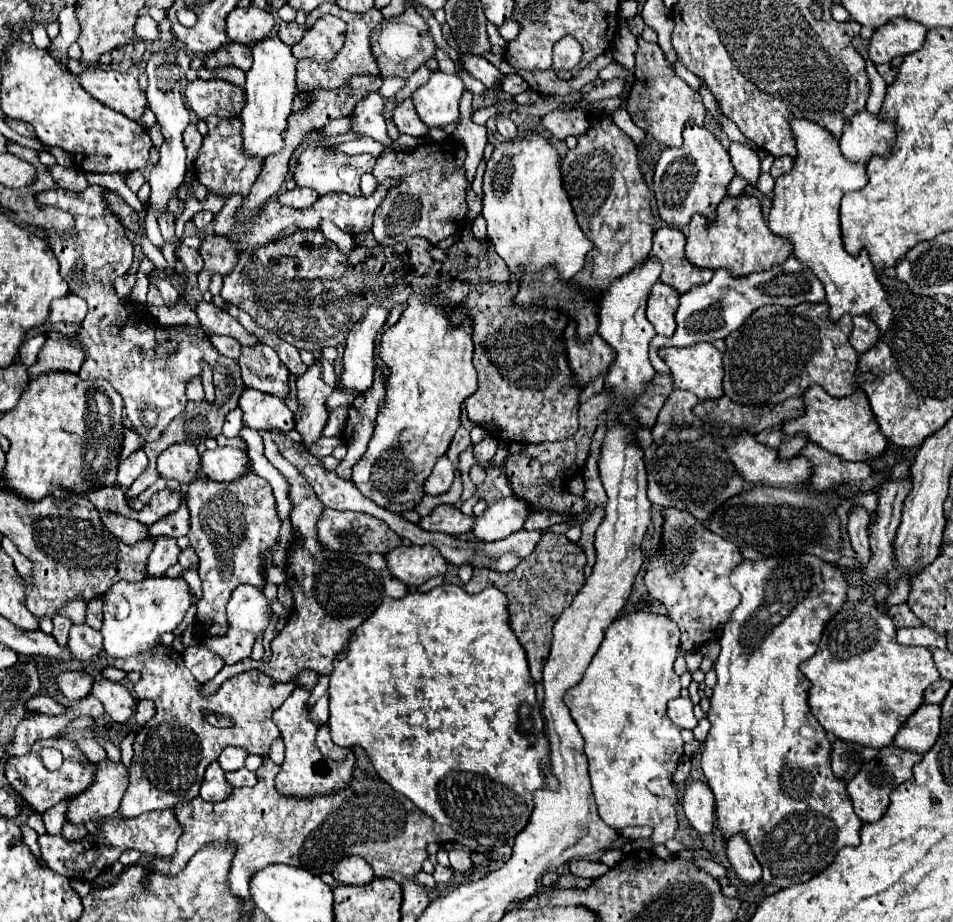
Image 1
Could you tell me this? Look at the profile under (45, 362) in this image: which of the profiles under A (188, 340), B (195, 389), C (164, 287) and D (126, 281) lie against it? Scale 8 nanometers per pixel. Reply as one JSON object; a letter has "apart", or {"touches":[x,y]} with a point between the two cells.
{"A":{"touches":[70,345]},"B":"apart","C":"apart","D":"apart"}

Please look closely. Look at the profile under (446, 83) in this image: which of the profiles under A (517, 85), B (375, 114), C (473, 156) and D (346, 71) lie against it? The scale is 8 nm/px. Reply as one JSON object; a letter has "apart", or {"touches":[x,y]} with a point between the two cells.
{"A":"apart","B":"apart","C":{"touches":[458,107]},"D":"apart"}

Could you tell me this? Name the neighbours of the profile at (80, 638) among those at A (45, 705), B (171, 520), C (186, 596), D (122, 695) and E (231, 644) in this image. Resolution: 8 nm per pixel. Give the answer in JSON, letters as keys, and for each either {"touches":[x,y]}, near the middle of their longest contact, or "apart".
{"A":"apart","B":"apart","C":{"touches":[102,640]},"D":"apart","E":"apart"}

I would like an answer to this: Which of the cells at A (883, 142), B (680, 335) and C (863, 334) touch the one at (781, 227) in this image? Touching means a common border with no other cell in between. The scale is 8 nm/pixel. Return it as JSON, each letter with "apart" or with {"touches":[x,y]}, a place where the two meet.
{"A":{"touches":[846,156]},"B":{"touches":[812,272]},"C":{"touches":[873,319]}}

